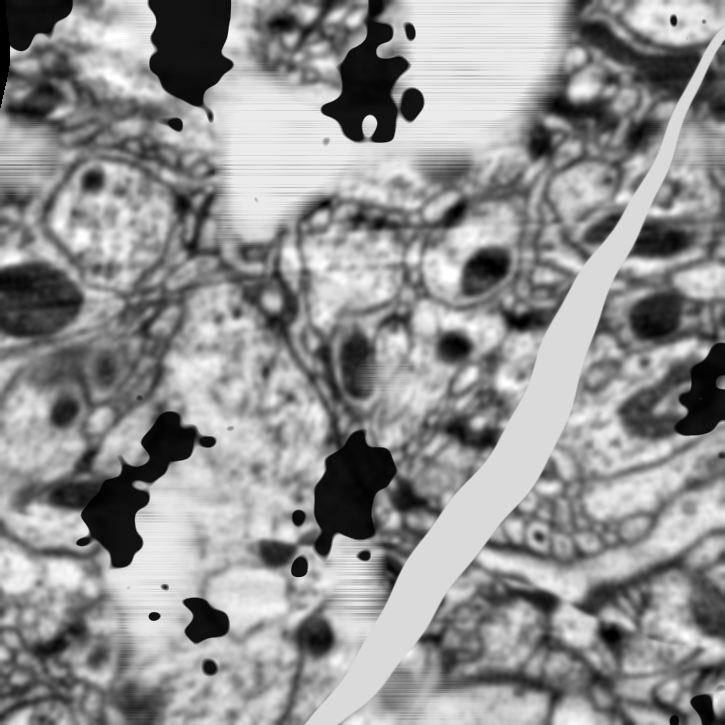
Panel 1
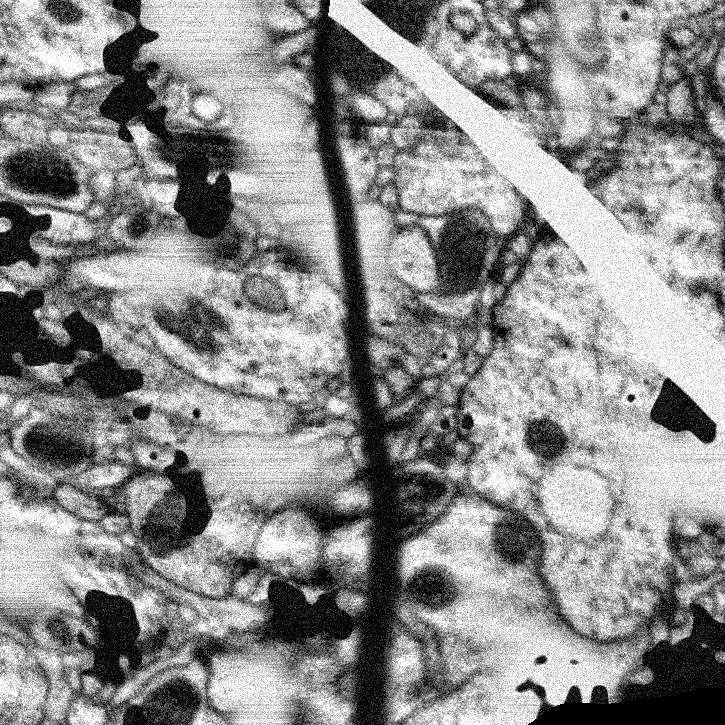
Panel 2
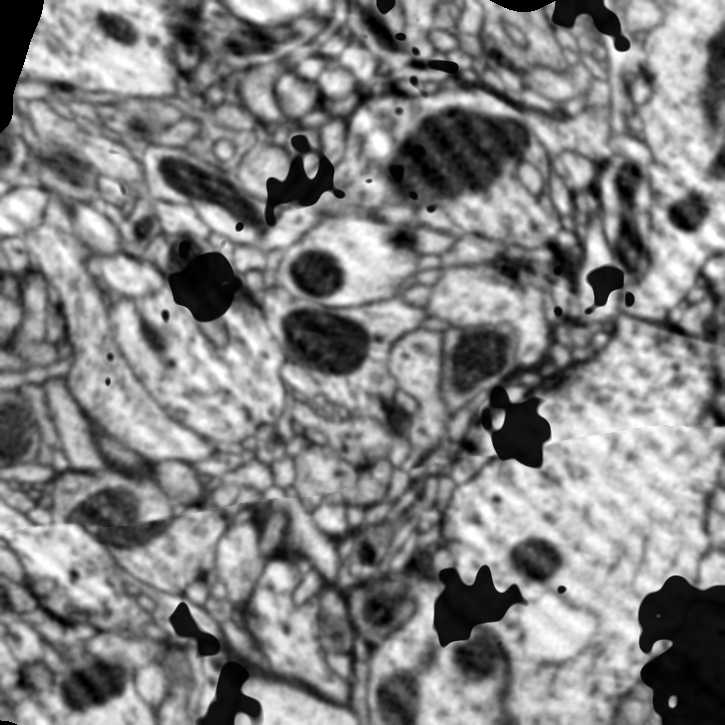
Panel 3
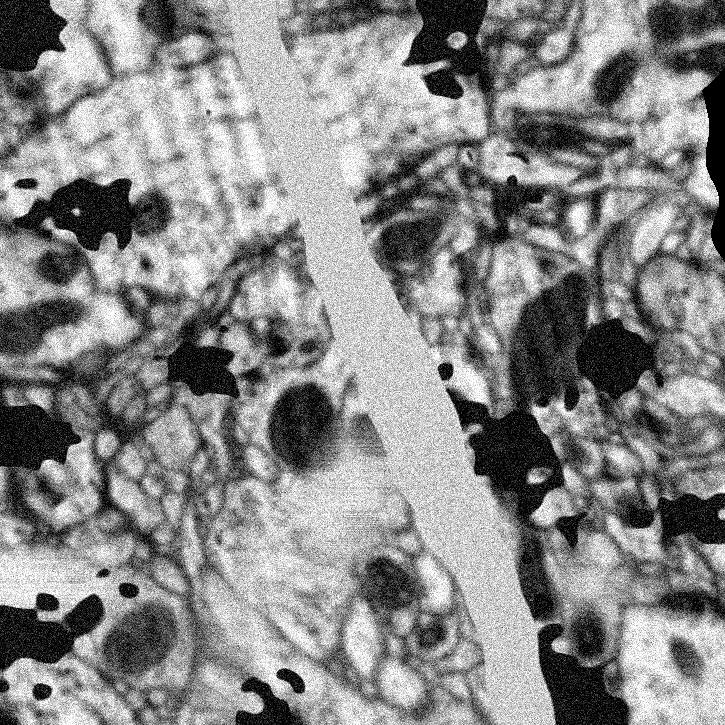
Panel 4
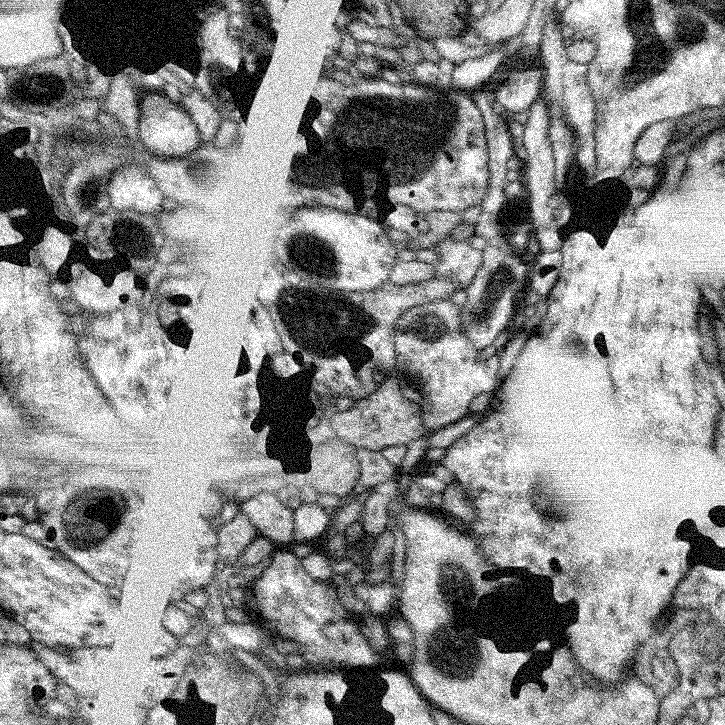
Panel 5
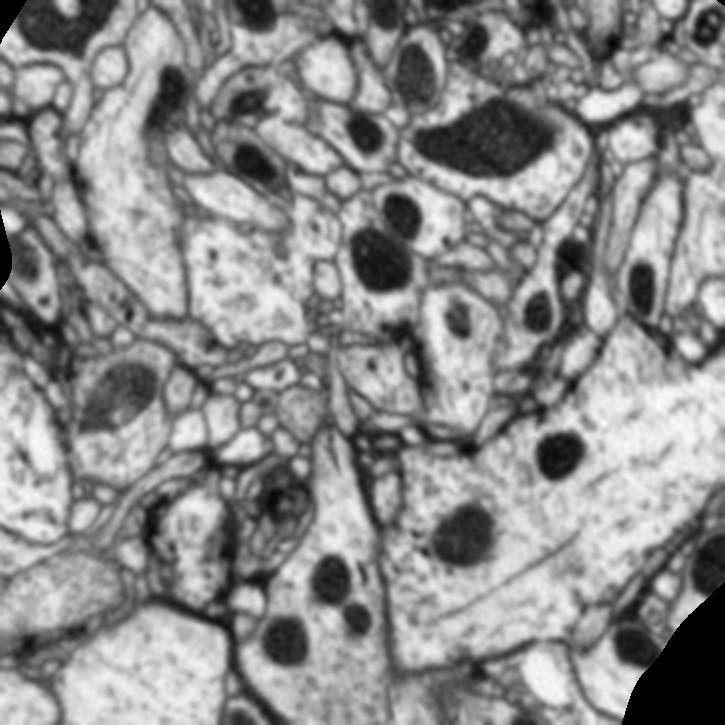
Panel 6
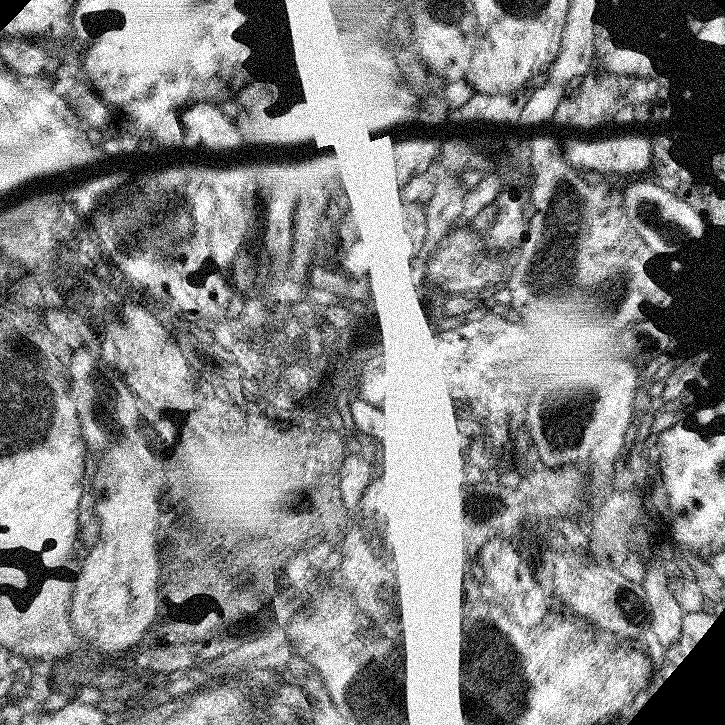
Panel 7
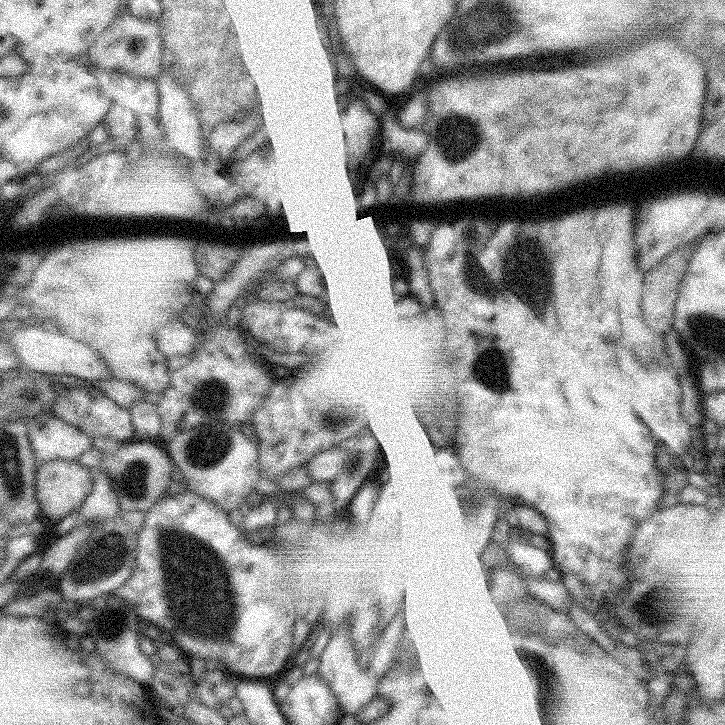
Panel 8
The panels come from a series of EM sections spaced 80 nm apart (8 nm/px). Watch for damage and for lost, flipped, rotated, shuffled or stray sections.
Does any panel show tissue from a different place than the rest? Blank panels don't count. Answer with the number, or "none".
7

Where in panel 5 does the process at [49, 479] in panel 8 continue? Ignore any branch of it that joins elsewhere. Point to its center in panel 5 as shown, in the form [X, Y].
[167, 130]

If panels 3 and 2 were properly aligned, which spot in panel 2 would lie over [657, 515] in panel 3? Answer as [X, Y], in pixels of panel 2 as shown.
[638, 369]

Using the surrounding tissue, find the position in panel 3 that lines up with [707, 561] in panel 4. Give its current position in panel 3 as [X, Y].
[242, 21]

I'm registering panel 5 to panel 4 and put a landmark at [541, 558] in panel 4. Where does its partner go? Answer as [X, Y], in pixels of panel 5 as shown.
[121, 134]

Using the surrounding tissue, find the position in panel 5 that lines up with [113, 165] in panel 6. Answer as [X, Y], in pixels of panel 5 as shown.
[17, 319]

